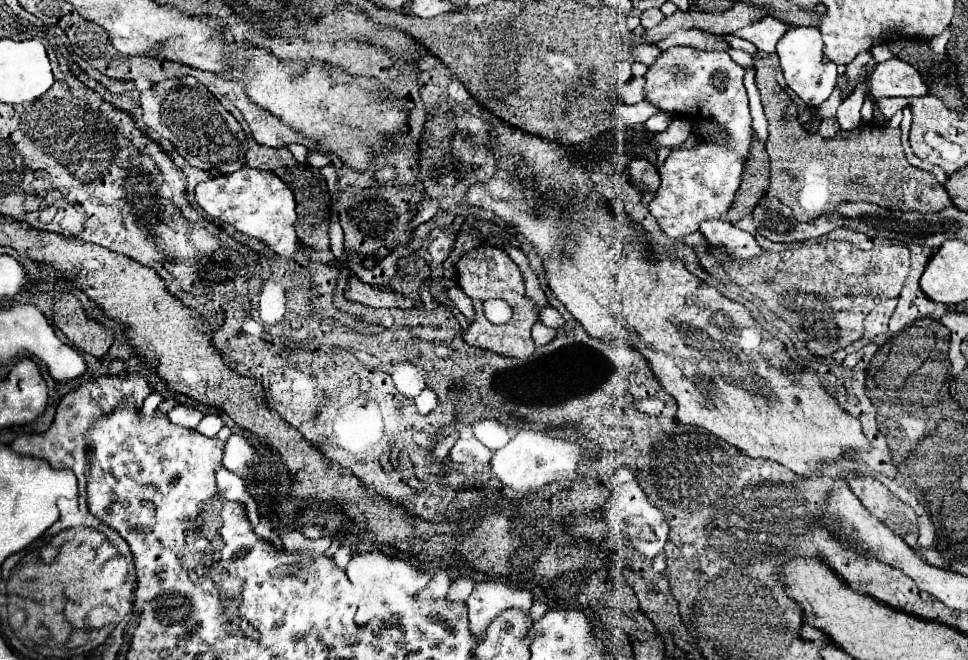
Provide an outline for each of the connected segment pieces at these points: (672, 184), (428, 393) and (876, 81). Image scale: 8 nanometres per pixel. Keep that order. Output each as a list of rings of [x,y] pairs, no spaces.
[[[674,46],[664,50],[658,60],[646,72],[646,100],[656,104],[660,110],[676,112],[678,116],[702,116],[712,122],[718,122],[724,128],[726,144],[704,142],[700,148],[692,150],[674,150],[660,168],[662,184],[658,196],[650,202],[650,214],[658,220],[660,228],[668,238],[684,238],[698,230],[702,220],[720,218],[732,204],[734,192],[740,186],[740,174],[744,160],[748,158],[748,148],[752,140],[752,116],[748,108],[748,94],[742,84],[744,68],[738,66],[726,52],[704,52],[688,46]]]
[[[422,388],[418,396],[408,396],[408,398],[414,398],[416,409],[422,416],[434,414],[438,409],[438,396],[432,388]]]
[[[898,58],[876,64],[876,70],[870,74],[868,84],[870,84],[868,92],[876,100],[884,96],[908,98],[928,94],[928,86],[922,80],[920,72],[908,62],[902,62]]]

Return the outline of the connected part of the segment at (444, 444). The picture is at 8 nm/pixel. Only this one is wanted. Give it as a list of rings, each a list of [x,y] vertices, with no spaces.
[[[452,434],[452,436],[444,438],[444,440],[440,440],[440,442],[436,444],[436,448],[432,450],[432,456],[434,456],[436,460],[446,458],[446,456],[448,456],[448,452],[450,452],[450,448],[454,446],[454,442],[456,442],[456,440],[458,440],[458,434]]]

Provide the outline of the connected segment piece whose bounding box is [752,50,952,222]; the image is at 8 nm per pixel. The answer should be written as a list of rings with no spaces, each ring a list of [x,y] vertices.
[[[756,50],[752,60],[756,68],[756,86],[768,118],[768,194],[788,204],[798,222],[828,214],[838,202],[870,202],[888,210],[904,212],[938,212],[952,204],[948,192],[938,184],[934,174],[908,164],[900,144],[900,128],[874,124],[872,130],[870,124],[862,124],[850,132],[838,130],[834,138],[822,138],[818,130],[808,132],[802,122],[798,122],[800,108],[776,80],[776,74],[780,72],[778,56]]]

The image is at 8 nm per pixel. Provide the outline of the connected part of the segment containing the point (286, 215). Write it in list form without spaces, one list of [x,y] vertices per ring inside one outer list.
[[[244,166],[232,174],[218,176],[198,184],[196,200],[210,218],[224,220],[232,224],[238,232],[266,242],[278,256],[292,258],[296,254],[296,202],[292,190],[276,174]]]

